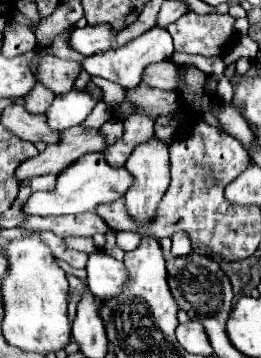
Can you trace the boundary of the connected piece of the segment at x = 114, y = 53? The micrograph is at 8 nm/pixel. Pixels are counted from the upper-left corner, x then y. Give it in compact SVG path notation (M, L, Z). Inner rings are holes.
M152 28L150 32L138 36L136 40L128 42L128 44L122 46L122 48L114 48L114 50L110 50L108 54L96 54L96 56L92 56L92 58L86 58L86 60L82 62L82 66L84 66L84 70L86 70L90 76L100 76L100 78L118 82L120 86L124 86L124 88L130 90L130 88L136 88L136 86L138 86L144 66L168 60L172 56L172 52L174 52L174 46L172 46L170 34L168 34L166 30Z

